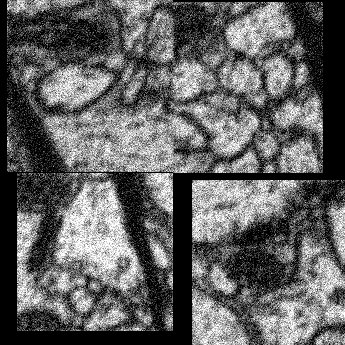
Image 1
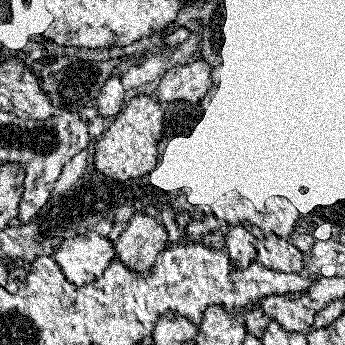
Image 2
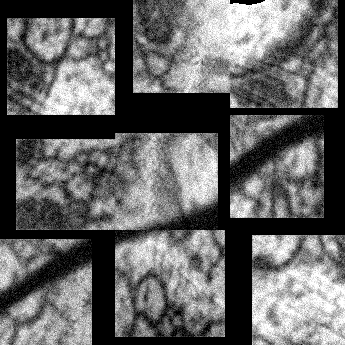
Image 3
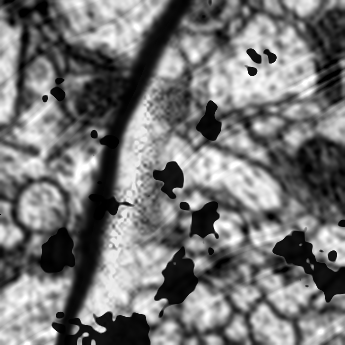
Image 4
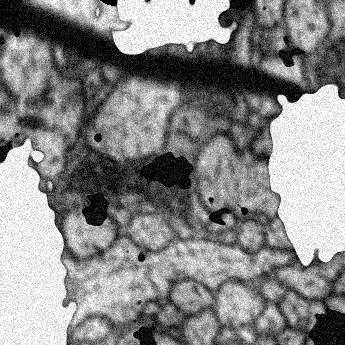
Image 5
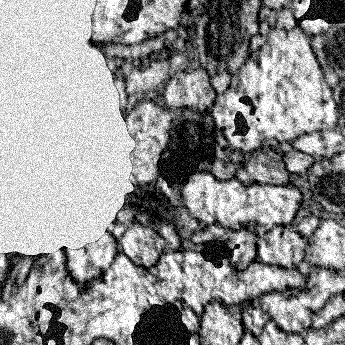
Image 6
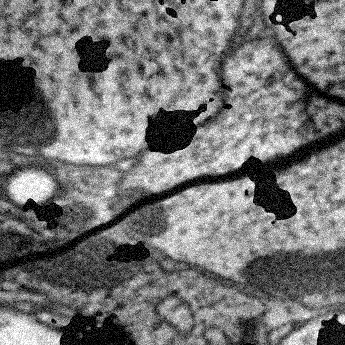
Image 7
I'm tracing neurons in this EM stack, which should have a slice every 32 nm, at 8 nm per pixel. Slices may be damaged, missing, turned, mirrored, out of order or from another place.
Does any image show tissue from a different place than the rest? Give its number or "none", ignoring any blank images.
7

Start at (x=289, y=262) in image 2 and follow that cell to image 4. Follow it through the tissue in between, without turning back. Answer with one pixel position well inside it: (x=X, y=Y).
(x=272, y=238)

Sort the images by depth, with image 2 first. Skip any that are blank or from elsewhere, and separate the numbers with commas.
2, 6, 5, 3, 1, 4

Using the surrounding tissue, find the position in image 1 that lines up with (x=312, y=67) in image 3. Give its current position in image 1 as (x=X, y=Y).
(x=299, y=242)

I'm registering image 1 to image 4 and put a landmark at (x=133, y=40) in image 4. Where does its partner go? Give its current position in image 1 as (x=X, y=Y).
(x=230, y=211)

